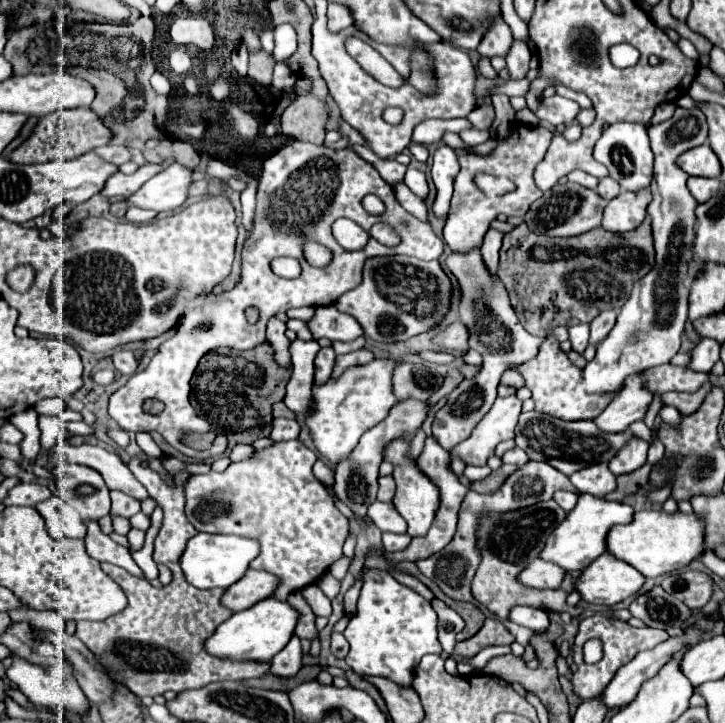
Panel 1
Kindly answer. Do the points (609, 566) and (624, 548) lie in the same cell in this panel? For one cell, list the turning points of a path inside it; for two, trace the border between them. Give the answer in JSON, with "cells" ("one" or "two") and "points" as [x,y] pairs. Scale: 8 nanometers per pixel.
{"cells":"two","points":[[607,551],[614,558],[623,560],[630,564],[630,566],[633,566],[645,579]]}

